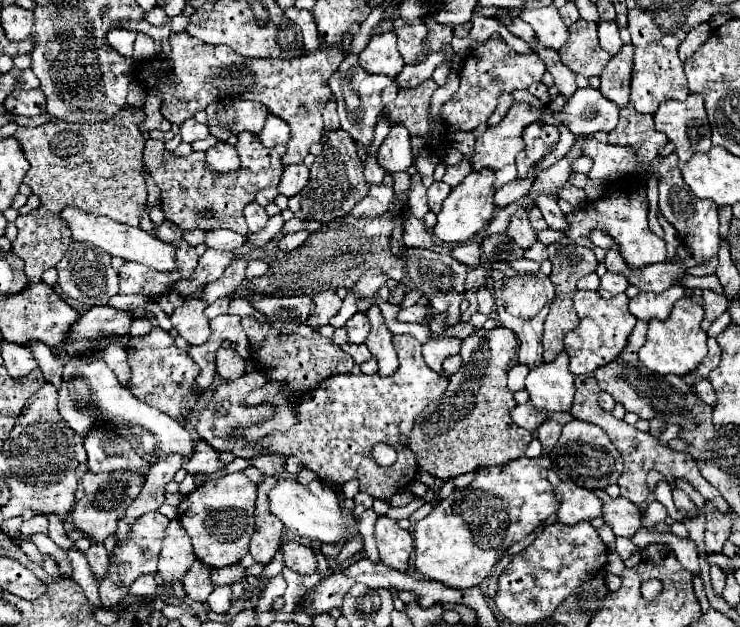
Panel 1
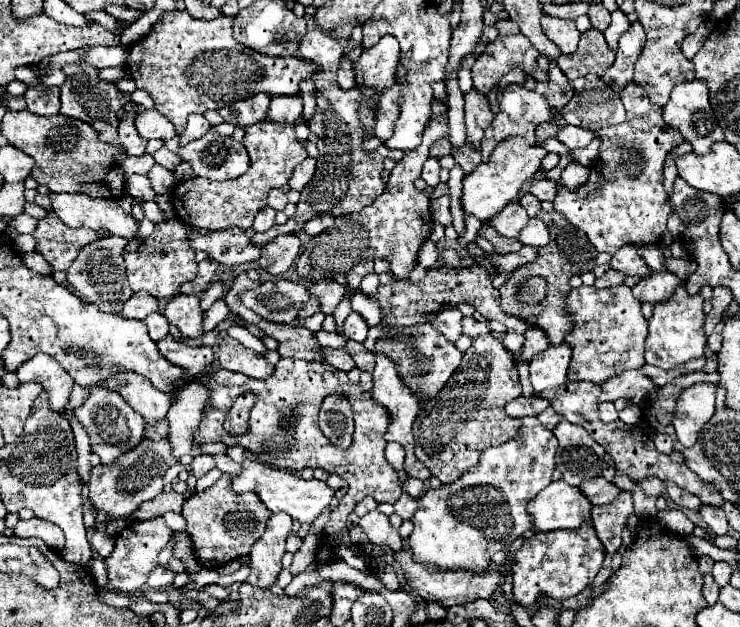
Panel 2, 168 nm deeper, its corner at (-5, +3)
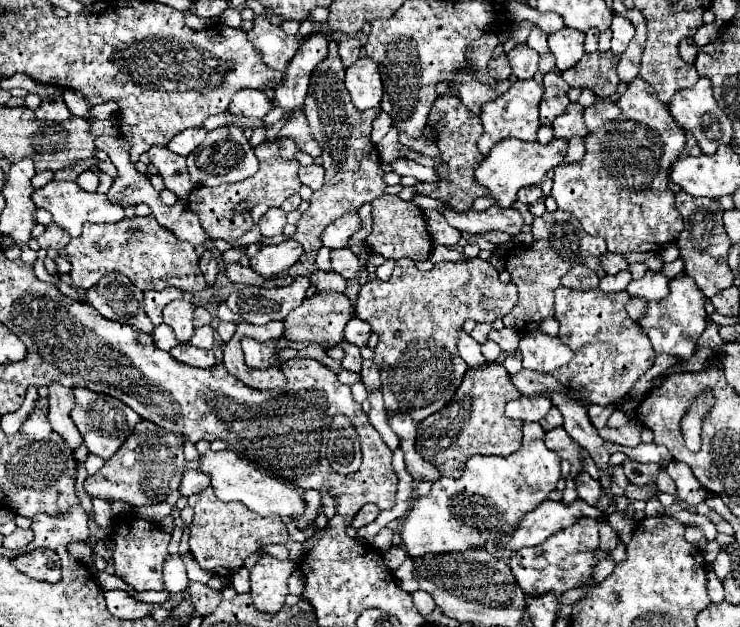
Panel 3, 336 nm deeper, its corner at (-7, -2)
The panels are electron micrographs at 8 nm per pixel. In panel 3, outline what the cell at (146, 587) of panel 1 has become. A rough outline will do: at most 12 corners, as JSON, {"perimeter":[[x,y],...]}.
{"perimeter":[[180,555],[164,561],[164,589],[180,593],[188,577]]}

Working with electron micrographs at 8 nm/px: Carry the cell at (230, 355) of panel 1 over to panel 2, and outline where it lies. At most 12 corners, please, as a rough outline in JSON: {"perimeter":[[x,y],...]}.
{"perimeter":[[234,338],[216,348],[220,368],[264,380],[274,366]]}

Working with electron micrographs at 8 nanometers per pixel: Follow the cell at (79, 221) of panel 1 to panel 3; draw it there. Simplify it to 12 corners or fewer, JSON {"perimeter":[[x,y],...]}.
{"perimeter":[[72,181],[32,193],[70,237],[82,225],[118,223],[122,207]]}

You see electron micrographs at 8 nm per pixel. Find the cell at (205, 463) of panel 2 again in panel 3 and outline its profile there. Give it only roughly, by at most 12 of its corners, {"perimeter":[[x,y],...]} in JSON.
{"perimeter":[[186,469],[180,495],[200,493],[210,477],[198,469]]}

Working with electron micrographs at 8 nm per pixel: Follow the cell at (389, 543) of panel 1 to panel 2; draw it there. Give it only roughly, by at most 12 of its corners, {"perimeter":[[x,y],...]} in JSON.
{"perimeter":[[412,552],[394,554],[406,582],[444,608],[492,598],[500,570],[420,570]]}

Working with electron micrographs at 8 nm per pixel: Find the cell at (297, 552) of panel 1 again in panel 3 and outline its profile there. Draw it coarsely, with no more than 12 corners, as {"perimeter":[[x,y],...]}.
{"perimeter":[[200,493],[190,551],[202,569],[234,575],[260,545],[304,545],[278,515]]}

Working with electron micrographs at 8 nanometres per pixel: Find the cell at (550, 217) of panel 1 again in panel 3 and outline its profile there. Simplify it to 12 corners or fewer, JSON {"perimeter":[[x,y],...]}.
{"perimeter":[[524,187],[518,201],[524,205],[544,199],[540,187]]}

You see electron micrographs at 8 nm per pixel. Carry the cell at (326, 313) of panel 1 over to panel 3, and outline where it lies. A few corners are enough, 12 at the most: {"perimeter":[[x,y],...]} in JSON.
{"perimeter":[[314,271],[310,283],[316,293],[346,291],[346,279],[338,273]]}

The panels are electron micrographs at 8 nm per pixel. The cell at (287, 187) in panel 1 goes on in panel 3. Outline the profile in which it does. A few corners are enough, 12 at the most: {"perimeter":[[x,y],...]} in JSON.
{"perimeter":[[322,165],[300,167],[300,181],[312,191],[324,183]]}

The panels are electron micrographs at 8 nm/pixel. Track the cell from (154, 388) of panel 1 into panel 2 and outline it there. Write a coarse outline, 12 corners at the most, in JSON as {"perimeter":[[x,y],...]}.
{"perimeter":[[166,336],[156,346],[190,378],[214,362],[212,346],[188,346]]}

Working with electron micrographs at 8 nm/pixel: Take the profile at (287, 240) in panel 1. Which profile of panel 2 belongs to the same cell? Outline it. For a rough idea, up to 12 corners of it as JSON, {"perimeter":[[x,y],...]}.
{"perimeter":[[280,234],[262,246],[256,262],[280,276],[300,252],[296,234]]}

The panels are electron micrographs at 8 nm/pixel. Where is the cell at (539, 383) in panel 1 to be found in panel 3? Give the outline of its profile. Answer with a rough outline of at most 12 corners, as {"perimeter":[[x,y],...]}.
{"perimeter":[[540,331],[520,341],[524,369],[554,373],[574,355]]}

